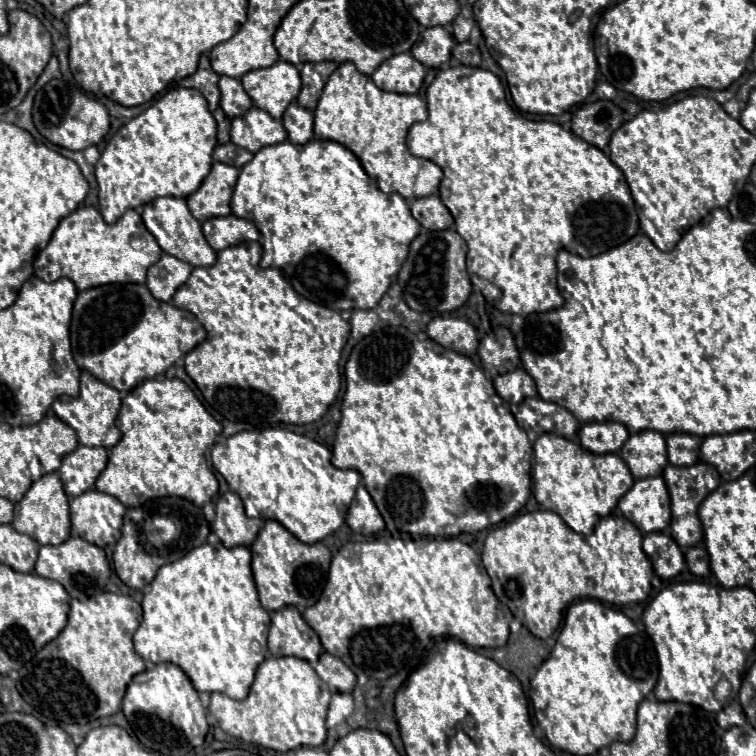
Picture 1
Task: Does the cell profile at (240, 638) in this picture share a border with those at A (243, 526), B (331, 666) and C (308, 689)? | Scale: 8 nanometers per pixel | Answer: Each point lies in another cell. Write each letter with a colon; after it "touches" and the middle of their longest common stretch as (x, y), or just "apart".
A: touches (232, 547)
B: apart
C: touches (249, 688)

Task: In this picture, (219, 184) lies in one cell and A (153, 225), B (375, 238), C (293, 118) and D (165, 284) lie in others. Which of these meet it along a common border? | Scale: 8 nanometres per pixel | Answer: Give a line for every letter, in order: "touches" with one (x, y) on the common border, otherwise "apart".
A: touches (191, 212)
B: touches (232, 192)
C: apart
D: apart

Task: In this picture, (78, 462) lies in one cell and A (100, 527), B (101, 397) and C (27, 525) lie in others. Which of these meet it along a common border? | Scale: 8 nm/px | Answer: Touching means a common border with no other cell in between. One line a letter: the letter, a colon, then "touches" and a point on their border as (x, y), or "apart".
A: touches (81, 493)
B: touches (94, 446)
C: touches (62, 485)

